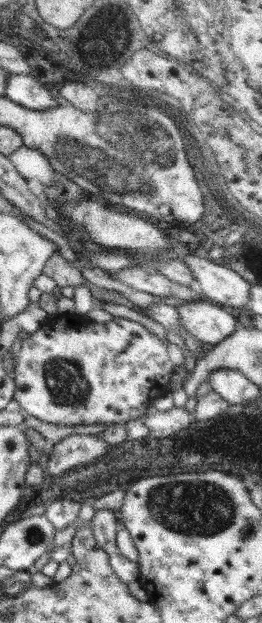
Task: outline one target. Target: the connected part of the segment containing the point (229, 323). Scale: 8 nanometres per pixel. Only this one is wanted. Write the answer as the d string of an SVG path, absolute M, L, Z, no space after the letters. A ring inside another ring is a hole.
M206 299L191 301L178 306L177 310L184 329L204 345L216 347L220 341L240 328L237 319L223 310L223 306Z

